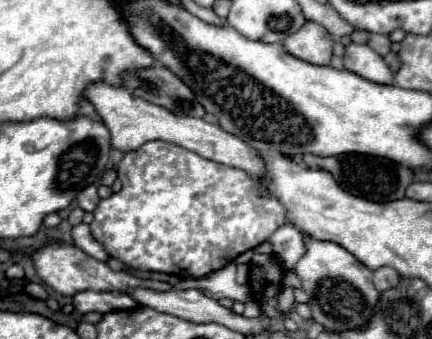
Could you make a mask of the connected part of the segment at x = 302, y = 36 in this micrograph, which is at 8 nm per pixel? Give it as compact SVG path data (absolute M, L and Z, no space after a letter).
M308 21L298 33L284 41L284 49L312 65L330 65L332 59L332 35L318 23Z

